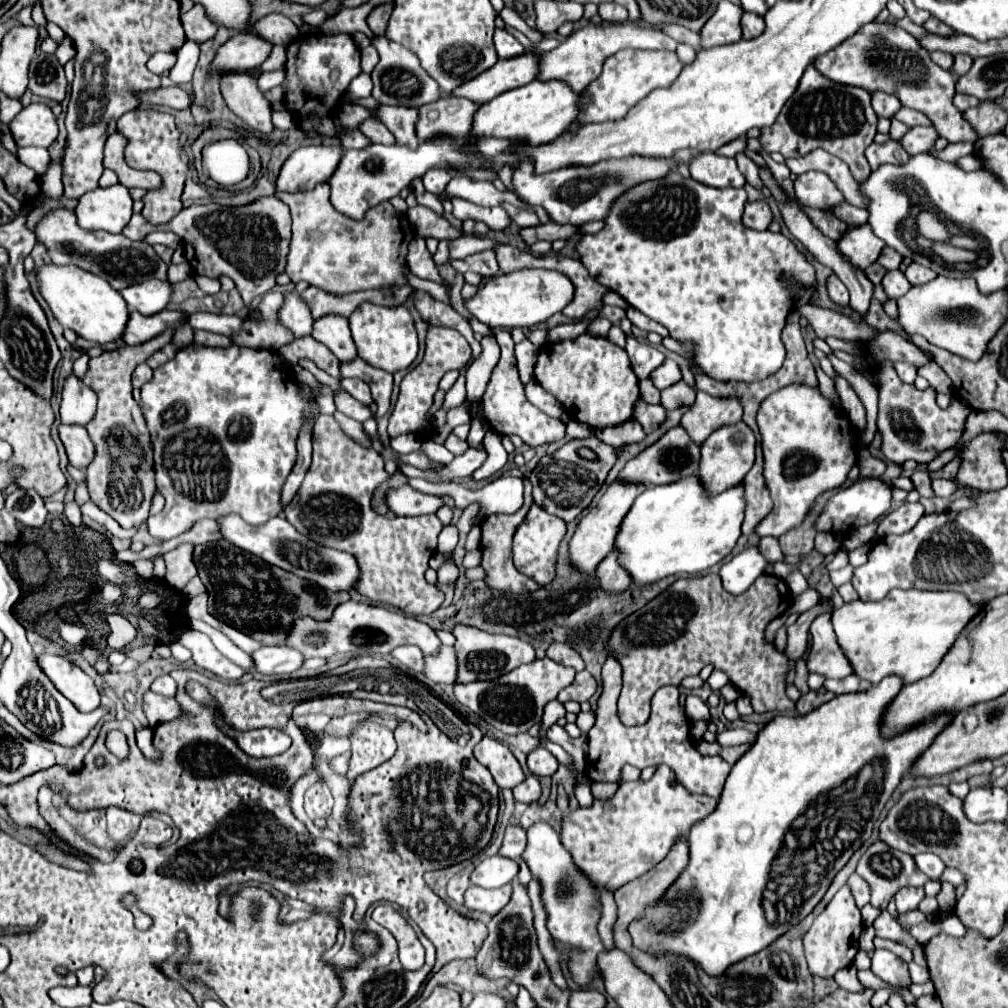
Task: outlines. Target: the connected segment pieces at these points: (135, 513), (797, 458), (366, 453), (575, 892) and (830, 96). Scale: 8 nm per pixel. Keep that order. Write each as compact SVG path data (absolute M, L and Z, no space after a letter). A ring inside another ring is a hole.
M164 332L154 340L148 340L140 346L124 346L114 352L102 352L96 358L90 358L88 372L82 378L98 394L98 410L94 420L86 424L86 430L96 446L96 458L86 468L86 484L90 500L110 514L118 524L126 528L136 528L144 524L150 512L150 502L156 492L154 468L152 468L152 444L146 420L140 406L132 398L130 376L138 364L142 364L150 354L158 352L170 342L174 332ZM110 444L116 444L116 450L110 450Z
M804 384L786 386L760 402L756 422L762 436L764 480L774 502L772 512L756 526L760 538L778 538L790 528L796 528L818 494L846 482L856 462L856 452L854 428L848 418L844 428L844 418L846 416L838 416L834 406L820 396L818 388Z
M332 416L316 418L312 448L314 448L314 454L312 454L310 470L306 472L306 478L304 478L300 490L296 492L296 496L292 498L292 502L284 508L286 520L300 534L308 536L316 544L352 554L360 568L354 590L360 592L362 596L382 602L382 604L396 606L402 612L414 614L414 616L434 612L442 604L444 594L442 594L442 590L438 590L436 586L432 586L424 580L424 572L428 568L430 556L436 552L436 538L438 538L440 530L444 528L442 522L438 520L438 516L436 514L396 516L396 518L378 516L372 510L370 500L372 500L372 492L376 490L376 486L388 478L388 472L384 470L384 460L380 458L380 454L376 450L358 448L358 444L354 444L346 434L342 434L342 430L338 428L338 424Z
M538 822L528 828L528 846L522 858L530 866L532 876L536 876L542 884L542 900L548 912L550 934L560 942L570 942L572 946L578 946L578 954L574 954L570 962L570 972L574 982L588 984L598 970L596 956L598 952L604 950L600 936L596 932L596 924L600 920L598 894L590 892L590 884L586 884L582 876L578 876L578 868L574 868L570 852L566 852L566 848L562 848L560 844L560 834L544 822Z
M810 66L806 68L794 96L782 108L776 122L762 128L758 140L768 154L780 152L784 158L798 158L816 148L824 148L848 164L856 182L866 182L870 176L870 166L864 150L874 140L876 120L878 118L870 106L870 94L866 90L834 84L814 70L814 66ZM866 104L870 110L866 110Z

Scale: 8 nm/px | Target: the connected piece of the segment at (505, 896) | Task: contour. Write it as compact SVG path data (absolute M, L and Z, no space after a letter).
M470 886L464 894L464 906L468 910L478 910L478 912L486 912L490 916L498 914L510 900L510 886L502 886L502 888L494 888L494 890L486 890L486 888L478 888L478 886Z

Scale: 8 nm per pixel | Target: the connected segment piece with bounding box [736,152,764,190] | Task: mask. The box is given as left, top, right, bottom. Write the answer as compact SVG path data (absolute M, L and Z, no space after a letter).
M742 152L736 156L736 162L738 162L738 168L740 168L740 172L744 174L746 182L748 182L750 186L754 186L756 190L764 190L764 184L762 184L760 174L758 174L758 166L756 166L746 154L742 154Z

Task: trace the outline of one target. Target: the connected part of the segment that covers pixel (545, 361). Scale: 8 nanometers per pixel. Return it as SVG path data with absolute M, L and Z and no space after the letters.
M582 334L574 340L542 346L534 374L540 386L552 394L574 420L588 424L594 430L628 422L640 398L638 378L626 350L618 348L608 338Z

